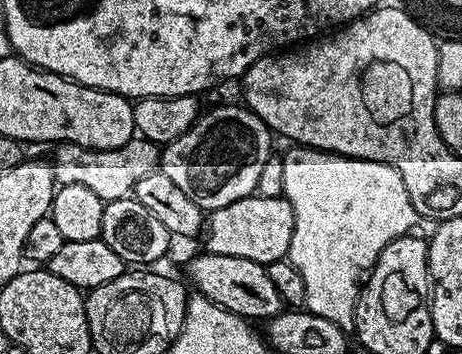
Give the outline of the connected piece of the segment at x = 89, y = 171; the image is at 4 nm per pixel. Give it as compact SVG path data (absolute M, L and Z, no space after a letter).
M136 136L116 150L87 150L83 146L59 144L54 147L53 171L59 186L85 184L102 198L104 203L126 198L134 191L135 185L145 176L156 173L161 162L161 150L148 138Z

